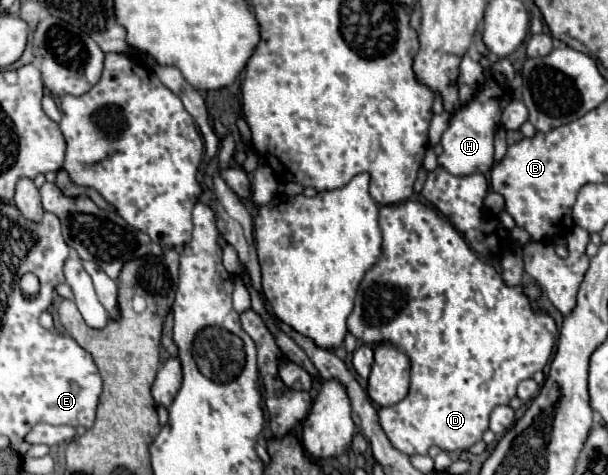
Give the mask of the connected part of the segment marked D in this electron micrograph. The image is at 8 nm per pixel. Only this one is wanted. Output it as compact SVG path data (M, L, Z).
M406 200L402 204L392 204L392 206L382 206L380 208L380 230L382 230L382 254L380 260L364 274L360 286L358 286L358 294L354 300L354 310L348 316L348 330L362 342L366 344L378 344L378 342L388 342L396 348L400 348L412 362L412 370L410 370L410 392L408 396L388 408L380 408L378 416L380 416L380 424L382 430L386 432L388 440L392 442L392 446L408 456L412 454L426 454L430 446L438 446L446 452L458 450L464 452L470 446L474 446L478 440L482 440L484 432L488 430L488 418L490 412L494 410L494 406L498 404L508 404L514 396L516 396L516 386L518 382L532 378L534 372L544 370L544 366L548 364L550 356L552 356L552 348L554 348L554 340L558 334L556 322L554 318L546 312L546 310L532 310L528 296L524 294L524 286L508 286L500 272L482 262L466 244L466 240L452 228L452 224L442 218L440 214L436 214L436 210L432 210L430 206L422 204L422 202L414 202L414 200Z

